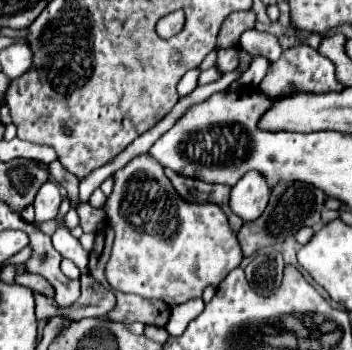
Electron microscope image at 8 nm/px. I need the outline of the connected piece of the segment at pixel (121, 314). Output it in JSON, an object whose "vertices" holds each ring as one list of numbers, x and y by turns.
{"vertices":[[114,291,118,303,116,307,108,313,108,319,114,323,144,323,144,325,154,325,154,327,166,327,170,319,170,307,164,301,148,301,138,295,130,293,120,293]]}

